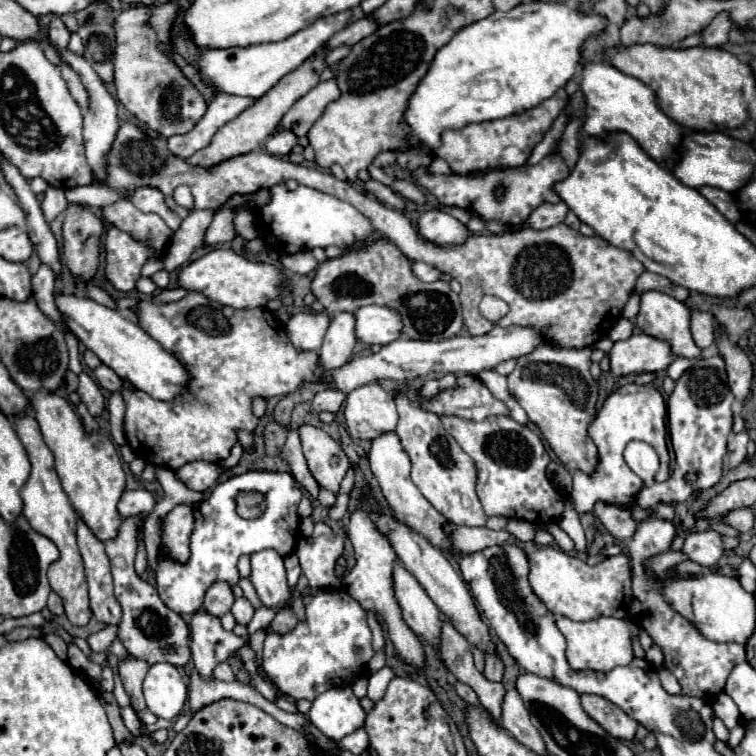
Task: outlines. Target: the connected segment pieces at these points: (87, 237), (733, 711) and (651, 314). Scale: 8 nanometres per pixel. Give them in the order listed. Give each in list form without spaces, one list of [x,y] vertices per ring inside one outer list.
[[[68,204],[64,214],[64,264],[72,276],[78,278],[78,288],[84,288],[82,282],[92,278],[98,268],[100,236],[104,232],[104,224],[80,204]]]
[[[720,692],[716,698],[714,698],[714,704],[712,704],[712,710],[718,718],[722,718],[722,722],[726,724],[728,730],[732,730],[734,726],[740,724],[740,710],[738,706],[734,704],[734,700],[726,694],[726,692]]]
[[[644,292],[636,326],[658,340],[670,342],[672,354],[682,358],[700,358],[702,348],[696,346],[690,334],[690,310],[676,298],[664,292]]]

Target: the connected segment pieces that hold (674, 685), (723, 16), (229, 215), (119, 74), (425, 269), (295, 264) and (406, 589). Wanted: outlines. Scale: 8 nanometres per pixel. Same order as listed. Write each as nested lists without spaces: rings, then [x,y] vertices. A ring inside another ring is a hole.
[[[660,668],[658,676],[660,676],[660,682],[662,682],[662,688],[668,694],[680,694],[682,692],[682,688],[680,688],[680,684],[678,684],[678,680],[676,680],[676,676],[672,672],[668,672],[666,668]]]
[[[720,12],[712,22],[710,26],[706,26],[702,30],[702,38],[704,38],[704,46],[712,46],[712,48],[718,48],[720,44],[728,42],[728,32],[732,28],[732,18],[730,18],[730,12]]]
[[[216,210],[212,224],[208,226],[204,234],[204,246],[216,246],[222,242],[230,242],[236,236],[232,218],[234,218],[234,210]]]
[[[168,2],[154,8],[130,8],[116,18],[116,96],[130,114],[164,138],[190,132],[206,112],[204,96],[162,54],[160,48],[160,44],[170,48],[170,24],[174,14],[176,6]]]
[[[414,262],[412,270],[414,270],[414,274],[416,274],[420,280],[424,280],[424,282],[434,282],[434,280],[438,280],[440,274],[442,274],[436,266],[428,266],[426,262]]]
[[[308,250],[296,252],[296,254],[284,254],[284,256],[280,256],[280,262],[286,270],[296,272],[296,274],[310,274],[318,266],[318,260]]]
[[[396,562],[394,566],[394,590],[406,624],[430,646],[440,648],[440,630],[442,630],[440,610],[428,598],[426,590],[400,562]]]

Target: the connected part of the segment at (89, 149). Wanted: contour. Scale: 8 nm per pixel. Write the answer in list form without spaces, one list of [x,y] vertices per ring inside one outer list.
[[[64,48],[64,50],[58,50],[58,56],[60,56],[60,62],[70,66],[82,80],[86,92],[88,92],[88,98],[90,98],[90,106],[88,110],[84,110],[84,146],[86,146],[86,158],[88,158],[88,166],[92,170],[92,178],[96,184],[106,184],[106,178],[108,178],[108,156],[110,156],[110,150],[112,150],[112,144],[116,140],[116,132],[120,128],[120,122],[118,122],[118,106],[116,106],[116,100],[110,96],[110,92],[106,90],[104,82],[100,80],[100,76],[92,70],[90,62],[84,58],[84,56],[78,56],[74,54],[72,50]]]

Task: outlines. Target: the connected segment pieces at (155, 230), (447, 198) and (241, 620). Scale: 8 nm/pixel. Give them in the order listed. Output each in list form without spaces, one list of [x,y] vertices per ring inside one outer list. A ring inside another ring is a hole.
[[[120,200],[112,206],[106,206],[104,220],[106,224],[120,226],[120,230],[128,230],[128,234],[132,234],[134,238],[148,240],[150,246],[158,252],[162,252],[172,238],[172,230],[158,214],[144,214],[128,200]]]
[[[552,152],[534,166],[524,164],[524,166],[516,166],[516,168],[494,168],[488,172],[470,174],[470,176],[458,176],[458,174],[434,176],[424,168],[424,170],[416,170],[416,174],[412,174],[412,176],[420,186],[424,186],[428,192],[432,192],[438,198],[438,202],[444,206],[470,208],[472,212],[480,214],[486,220],[500,220],[502,224],[520,226],[538,204],[560,202],[560,196],[552,190],[552,186],[554,186],[554,182],[568,176],[568,166],[558,152]],[[496,186],[504,186],[504,190],[506,190],[502,200],[494,198]]]
[[[236,598],[236,602],[232,604],[232,614],[238,624],[246,626],[254,616],[254,608],[250,606],[250,602],[246,598]]]

